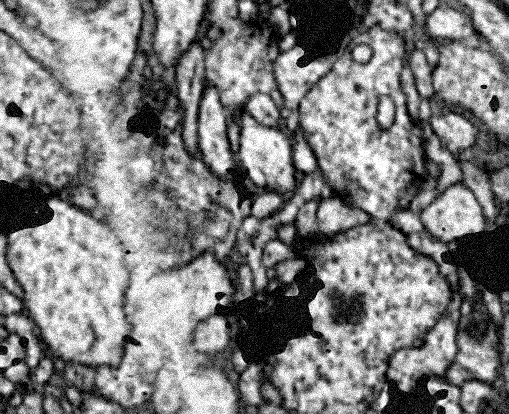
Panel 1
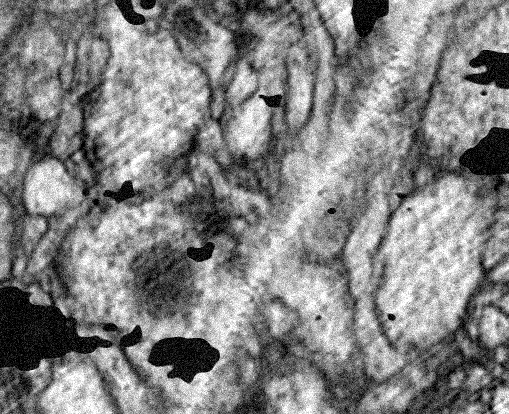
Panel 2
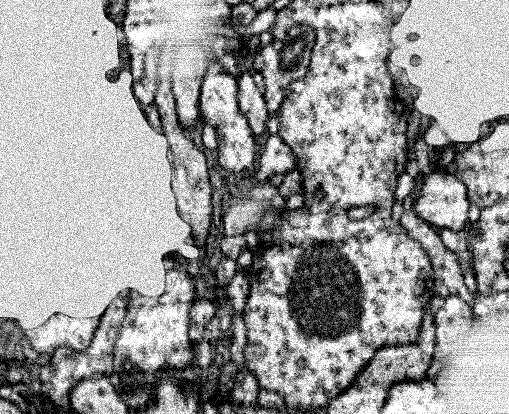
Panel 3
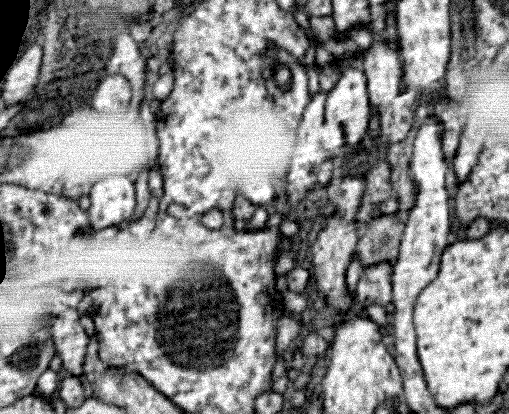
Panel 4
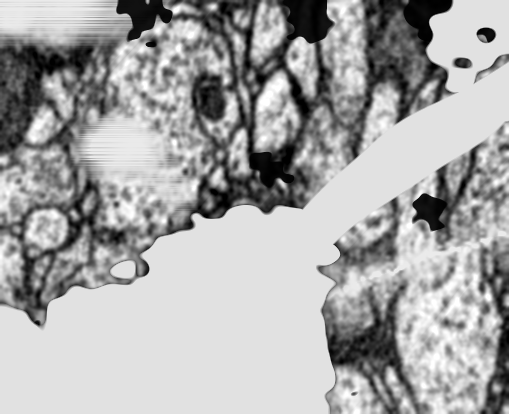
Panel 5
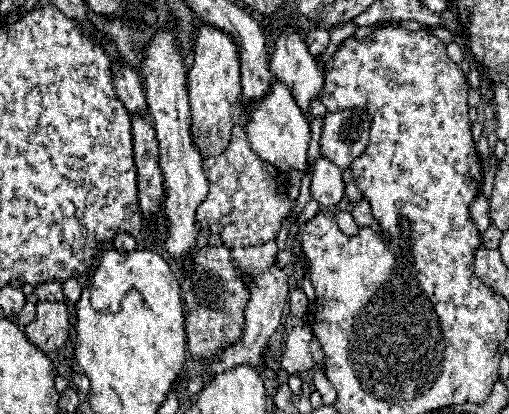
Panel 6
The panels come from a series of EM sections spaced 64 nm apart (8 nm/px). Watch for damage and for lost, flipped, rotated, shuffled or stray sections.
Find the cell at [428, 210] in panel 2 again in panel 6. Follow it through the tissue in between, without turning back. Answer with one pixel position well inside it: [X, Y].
[130, 324]

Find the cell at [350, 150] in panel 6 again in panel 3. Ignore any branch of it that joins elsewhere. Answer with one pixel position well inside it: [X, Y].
[285, 61]

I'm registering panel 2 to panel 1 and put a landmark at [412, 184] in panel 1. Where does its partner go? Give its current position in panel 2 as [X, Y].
[97, 158]

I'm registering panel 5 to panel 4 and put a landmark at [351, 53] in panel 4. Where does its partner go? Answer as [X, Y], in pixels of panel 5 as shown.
[270, 60]

